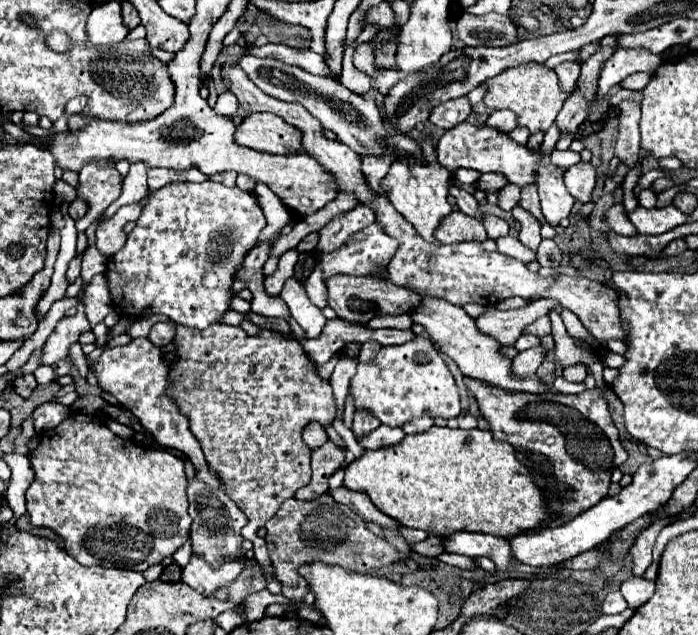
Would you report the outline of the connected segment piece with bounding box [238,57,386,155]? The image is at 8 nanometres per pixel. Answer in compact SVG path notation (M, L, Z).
M240 57L238 59L244 73L258 85L264 93L288 101L300 103L306 107L316 119L322 121L324 129L330 129L338 135L338 141L348 145L352 151L368 153L368 149L376 149L376 153L384 153L384 125L380 125L380 111L372 99L364 99L348 91L342 83L328 81L326 77L316 77L296 65L288 65L276 59L258 59L258 57Z

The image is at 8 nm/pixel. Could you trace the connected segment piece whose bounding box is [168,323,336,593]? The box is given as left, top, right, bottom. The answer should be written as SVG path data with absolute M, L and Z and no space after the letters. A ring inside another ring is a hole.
M220 323L220 325L210 325L208 329L204 329L204 331L200 331L200 333L196 333L196 329L188 329L188 327L184 327L184 325L178 325L178 327L176 327L176 341L174 341L174 343L178 345L178 351L176 351L176 353L178 353L180 359L172 363L168 395L170 395L174 401L178 401L180 411L190 419L190 429L192 429L194 437L200 441L200 445L202 445L202 451L204 451L204 455L206 455L208 467L224 481L224 489L226 489L224 493L226 493L226 495L240 507L240 511L248 517L248 523L242 527L242 537L254 543L254 549L252 549L252 551L254 551L254 559L256 559L256 563L258 563L260 567L264 567L264 571L266 571L266 575L268 575L268 577L266 577L266 579L268 579L268 587L266 587L266 589L268 589L270 593L280 593L280 585L278 585L278 581L276 581L274 575L272 575L272 565L270 565L270 557L268 557L268 551L266 551L266 541L260 539L260 537L256 535L256 531L258 531L260 527L266 525L268 517L272 517L272 515L276 513L276 509L282 505L282 501L290 499L290 497L296 493L296 489L308 485L308 481L310 481L310 453L312 453L312 451L310 451L308 445L302 441L302 431L304 431L304 427L306 427L308 423L312 423L312 421L318 421L318 423L322 423L322 425L330 425L330 423L334 421L336 405L334 405L332 387L330 387L328 381L324 381L324 379L318 377L316 365L308 359L308 355L306 355L304 349L300 347L300 343L294 341L294 339L286 339L286 337L282 337L282 333L276 333L276 331L262 329L258 337L248 337L248 335L244 333L242 327L232 327L232 325L224 325L224 323Z

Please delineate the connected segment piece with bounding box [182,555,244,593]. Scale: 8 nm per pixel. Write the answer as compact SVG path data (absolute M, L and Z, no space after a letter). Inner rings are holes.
M192 555L188 565L182 567L182 581L198 593L212 593L216 585L226 585L226 581L234 581L242 571L244 563L226 563L214 569L202 557Z

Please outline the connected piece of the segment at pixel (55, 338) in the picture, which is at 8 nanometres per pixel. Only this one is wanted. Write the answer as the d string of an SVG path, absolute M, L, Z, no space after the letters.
M78 305L76 309L78 309L78 313L74 317L60 319L52 331L52 335L48 337L48 341L44 345L44 355L42 355L44 365L52 365L58 359L66 359L68 349L70 349L70 345L74 345L78 341L78 335L84 331L90 331L90 323L86 319L84 307Z

